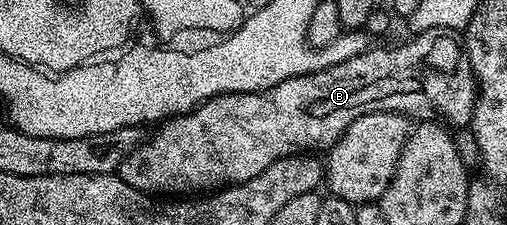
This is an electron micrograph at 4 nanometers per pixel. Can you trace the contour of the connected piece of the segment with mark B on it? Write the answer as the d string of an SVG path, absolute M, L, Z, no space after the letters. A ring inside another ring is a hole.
M435 28L429 32L417 32L405 44L400 44L397 48L377 48L372 46L367 52L358 54L356 58L346 60L346 62L338 62L329 68L318 68L310 74L302 74L301 76L291 76L282 82L278 82L274 86L270 86L261 92L227 92L221 96L215 96L204 101L203 104L192 109L190 112L182 112L179 116L171 117L159 125L160 128L156 133L149 135L143 144L128 155L122 162L119 170L119 177L125 180L130 186L134 186L134 190L146 192L149 194L200 194L205 190L219 190L229 187L233 184L241 184L250 178L254 178L258 174L262 174L262 170L266 170L266 166L270 166L274 162L278 162L287 156L297 154L312 154L321 148L327 150L336 143L336 139L341 136L348 127L358 118L362 118L366 114L374 114L375 112L396 112L400 116L406 116L416 122L439 122L444 126L451 126L453 129L460 130L465 126L471 125L472 111L476 105L476 76L472 73L472 67L468 65L468 57L465 56L463 47L458 43L457 37L449 34L445 29Z

